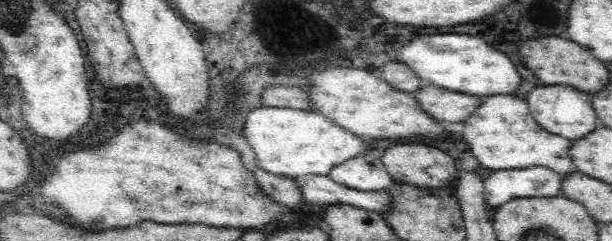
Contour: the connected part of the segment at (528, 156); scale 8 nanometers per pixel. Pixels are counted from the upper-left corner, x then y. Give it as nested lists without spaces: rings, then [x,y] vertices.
[[[505,92],[490,93],[480,98],[477,108],[463,122],[465,128],[461,140],[471,148],[471,154],[477,158],[477,162],[489,170],[531,168],[541,164],[553,168],[561,176],[573,172],[573,168],[569,168],[569,158],[565,156],[571,141],[542,129],[529,114],[525,101]]]

